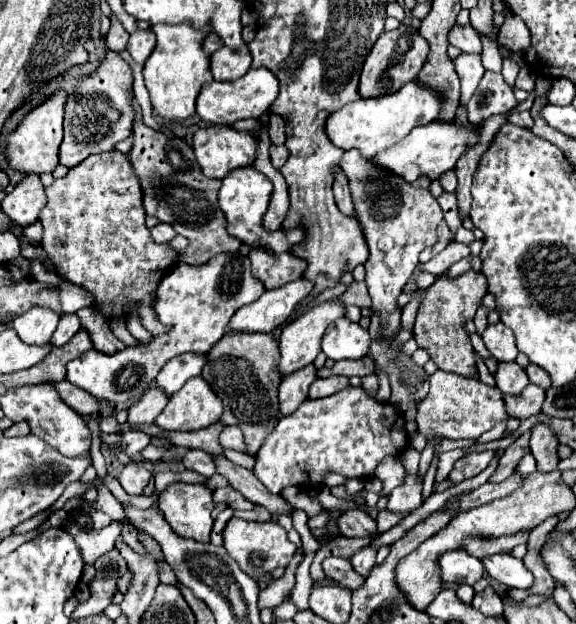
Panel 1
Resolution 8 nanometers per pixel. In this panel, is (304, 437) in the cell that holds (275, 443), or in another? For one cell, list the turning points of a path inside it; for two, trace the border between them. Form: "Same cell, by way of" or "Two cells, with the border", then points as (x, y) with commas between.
Same cell, by way of (274, 438)

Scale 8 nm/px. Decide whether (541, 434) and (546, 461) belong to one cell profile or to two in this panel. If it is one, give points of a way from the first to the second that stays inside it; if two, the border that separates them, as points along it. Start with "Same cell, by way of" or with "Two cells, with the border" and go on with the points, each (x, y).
Same cell, by way of (540, 447)

